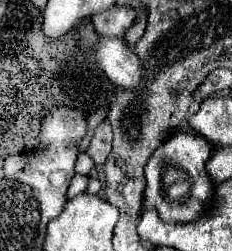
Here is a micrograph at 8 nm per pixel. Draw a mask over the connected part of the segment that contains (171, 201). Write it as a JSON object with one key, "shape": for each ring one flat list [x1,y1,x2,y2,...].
{"shape":[[179,131,179,135,167,139,157,151,153,151,149,163,145,165,147,187,143,205,155,207,163,221,191,221,195,215,203,213,207,201,213,195,213,183,205,171,211,151,211,143,195,133]]}

